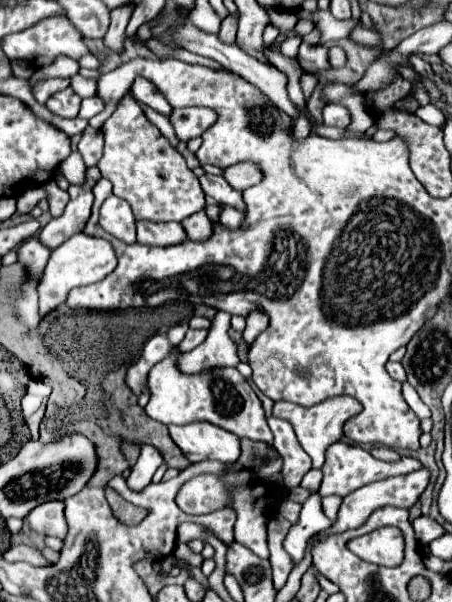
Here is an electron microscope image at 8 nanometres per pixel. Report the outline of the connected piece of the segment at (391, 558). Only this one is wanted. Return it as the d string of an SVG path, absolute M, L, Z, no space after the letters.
M392 526L376 528L364 536L352 538L348 548L362 560L378 566L398 566L404 558L402 532Z

